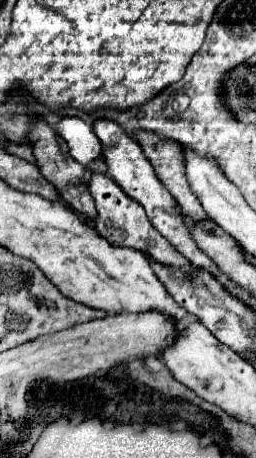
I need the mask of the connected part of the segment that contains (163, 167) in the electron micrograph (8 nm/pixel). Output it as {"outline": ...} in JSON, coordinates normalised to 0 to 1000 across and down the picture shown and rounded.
{"outline":[[[531,288],[531,310],[555,319],[570,345],[586,349],[609,384],[625,397],[656,410],[656,419],[680,428],[688,445],[703,450],[711,467],[750,480],[758,489],[820,480],[820,472],[797,463],[781,437],[750,424],[734,393],[719,384],[719,336],[711,323],[688,310],[641,310],[594,288]]]}

